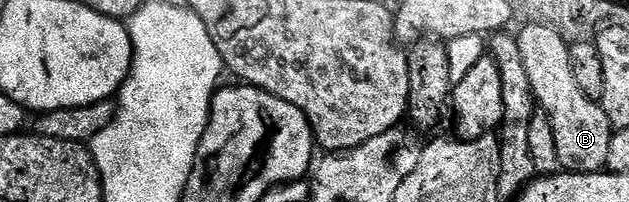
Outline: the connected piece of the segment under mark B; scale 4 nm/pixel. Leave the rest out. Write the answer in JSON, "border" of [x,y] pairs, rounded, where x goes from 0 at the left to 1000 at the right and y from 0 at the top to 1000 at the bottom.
{"border":[[[839,109],[836,129],[822,173],[828,302],[835,381],[841,381],[849,505],[878,609],[890,832],[917,866],[960,842],[968,797],[968,718],[975,663],[968,579],[962,579],[962,540],[948,495],[924,460],[911,381],[911,322],[905,322],[905,218],[892,183],[892,163],[865,114]]]}

